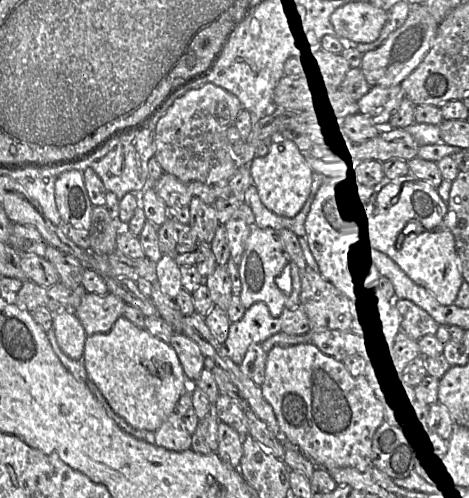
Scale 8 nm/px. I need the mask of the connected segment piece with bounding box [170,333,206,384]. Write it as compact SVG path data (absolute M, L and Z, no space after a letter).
M175 333L170 341L170 346L176 351L184 374L191 384L197 382L205 367L205 357L198 345L189 337Z

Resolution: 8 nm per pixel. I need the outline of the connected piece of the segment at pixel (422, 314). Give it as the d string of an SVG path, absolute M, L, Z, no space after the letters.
M396 299L396 307L401 316L401 329L410 338L419 340L425 335L435 335L438 324L426 311L410 300Z

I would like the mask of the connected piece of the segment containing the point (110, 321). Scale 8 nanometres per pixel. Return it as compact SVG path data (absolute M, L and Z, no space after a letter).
M85 293L74 315L80 321L86 338L91 335L106 333L123 315L125 302L118 296Z

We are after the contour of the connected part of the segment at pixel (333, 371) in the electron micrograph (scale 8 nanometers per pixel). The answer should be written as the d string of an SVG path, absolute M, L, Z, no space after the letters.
M314 345L276 346L267 354L261 390L287 439L316 467L355 468L360 472L371 467L372 439L383 423L383 404L376 400L364 376L353 377L343 362L323 354Z

